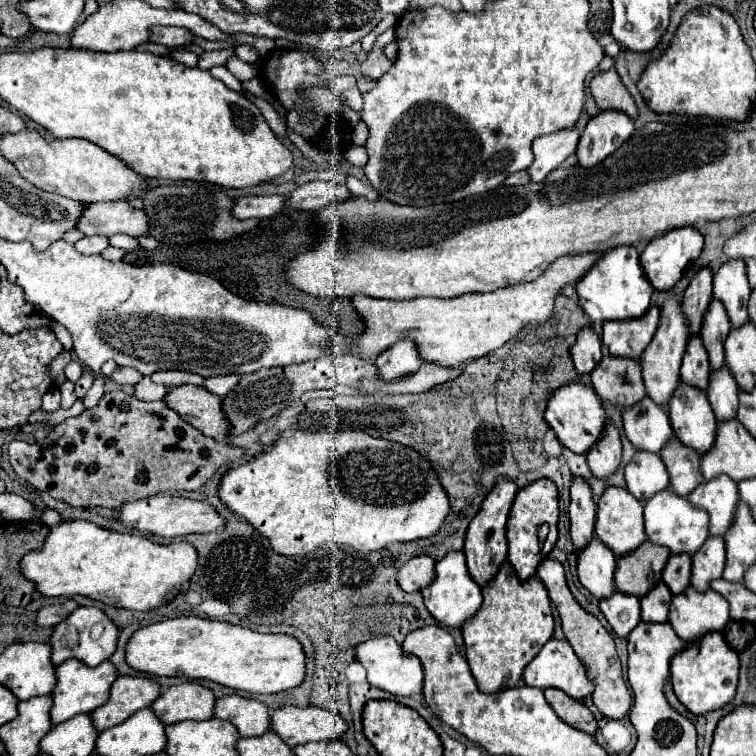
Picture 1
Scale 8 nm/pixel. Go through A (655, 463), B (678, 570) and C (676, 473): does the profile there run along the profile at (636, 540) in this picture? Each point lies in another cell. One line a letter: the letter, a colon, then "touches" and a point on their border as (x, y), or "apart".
A: touches (633, 496)
B: apart
C: apart

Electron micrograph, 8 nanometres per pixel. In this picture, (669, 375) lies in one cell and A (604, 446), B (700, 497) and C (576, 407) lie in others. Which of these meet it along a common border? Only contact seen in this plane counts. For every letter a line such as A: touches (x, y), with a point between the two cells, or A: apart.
A: apart
B: apart
C: apart

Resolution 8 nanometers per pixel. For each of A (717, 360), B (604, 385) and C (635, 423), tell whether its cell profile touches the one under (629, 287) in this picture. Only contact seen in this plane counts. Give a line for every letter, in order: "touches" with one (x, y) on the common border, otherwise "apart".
A: apart
B: apart
C: apart

